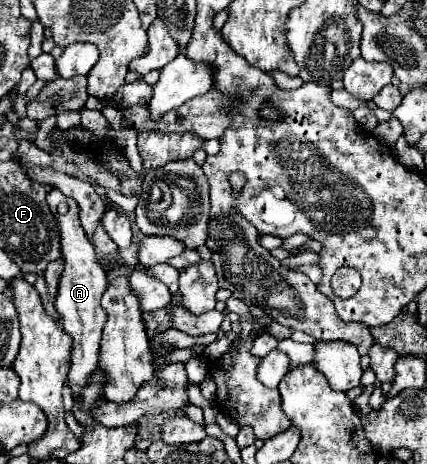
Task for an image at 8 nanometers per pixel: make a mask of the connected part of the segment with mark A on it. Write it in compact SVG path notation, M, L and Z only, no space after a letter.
M51 190L47 196L47 202L51 210L55 212L55 218L61 228L61 252L65 258L65 270L63 278L59 282L59 294L55 300L55 308L61 316L61 328L73 338L71 344L71 370L69 370L69 386L73 394L79 394L83 388L83 382L87 382L89 374L97 368L99 360L99 344L101 344L101 332L107 322L107 312L101 308L101 296L107 288L107 274L103 266L95 258L93 244L85 236L85 230L79 222L79 210L75 200L61 194L61 190Z

